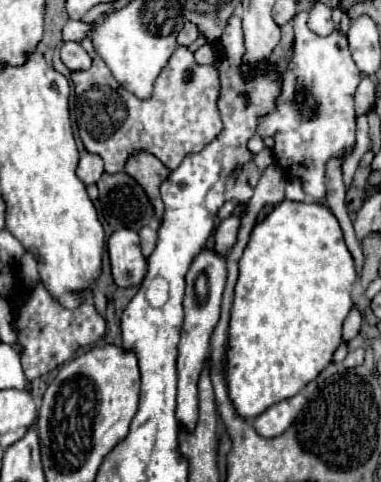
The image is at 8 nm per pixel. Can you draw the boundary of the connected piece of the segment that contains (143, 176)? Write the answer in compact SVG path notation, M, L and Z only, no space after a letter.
M132 153L130 159L126 161L126 173L132 175L146 191L150 203L154 205L154 211L158 215L158 219L162 219L164 213L164 203L160 199L160 183L168 177L168 169L162 165L160 159L156 159L152 153Z

